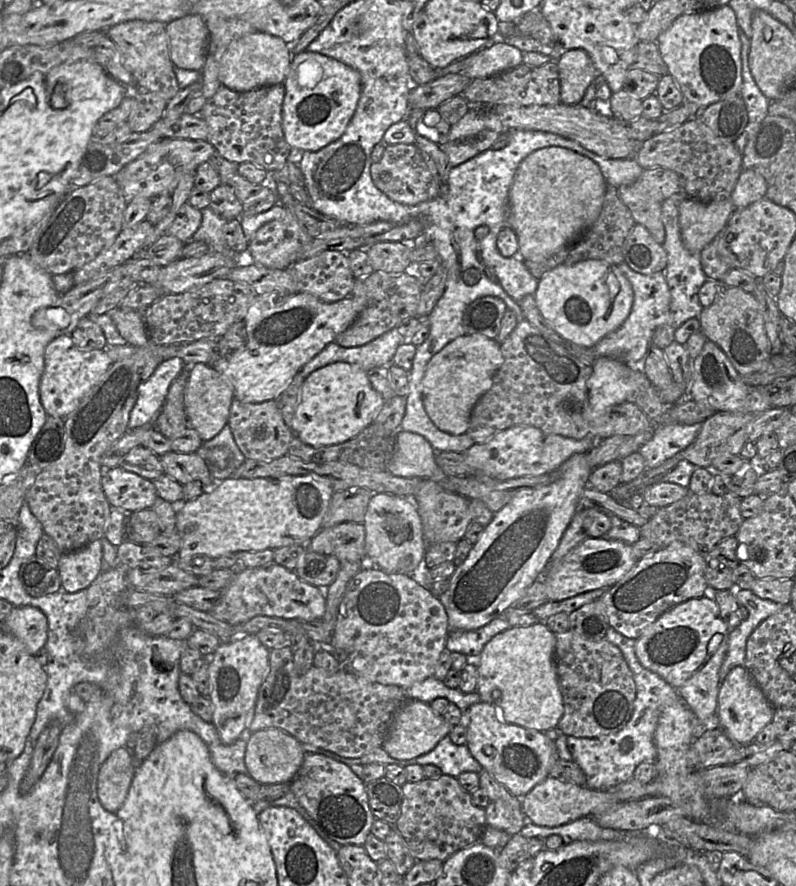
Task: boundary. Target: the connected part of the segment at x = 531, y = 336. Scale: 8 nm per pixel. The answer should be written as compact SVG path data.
M526 319L517 322L511 334L500 344L500 351L503 363L493 377L492 386L480 397L470 414L466 433L475 443L486 442L495 433L516 425L534 426L545 434L557 434L573 439L593 437L603 440L616 435L636 435L651 428L653 424L632 401L611 406L604 412L594 412L589 405L587 388L592 366L570 354Z

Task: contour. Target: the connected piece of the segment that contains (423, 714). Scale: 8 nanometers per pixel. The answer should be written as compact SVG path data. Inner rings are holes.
M408 700L394 714L382 746L393 758L399 760L416 758L431 751L453 727L442 715L435 713L428 703Z

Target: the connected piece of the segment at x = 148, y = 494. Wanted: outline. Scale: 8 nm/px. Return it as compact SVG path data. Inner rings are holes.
M119 466L104 470L101 484L111 507L126 513L150 509L158 499L151 480Z

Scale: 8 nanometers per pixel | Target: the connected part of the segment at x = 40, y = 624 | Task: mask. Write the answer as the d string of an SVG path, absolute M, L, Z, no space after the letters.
M33 606L14 607L3 623L32 655L45 646L48 623L40 609Z

